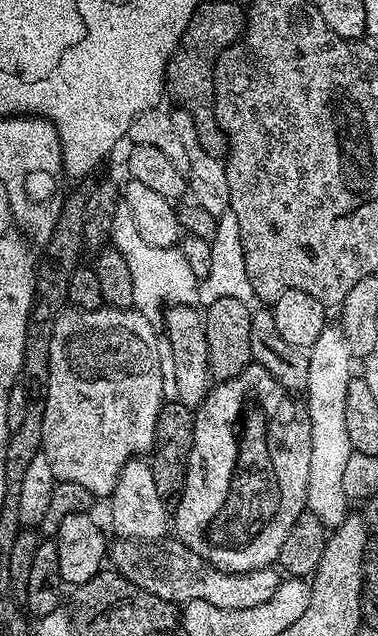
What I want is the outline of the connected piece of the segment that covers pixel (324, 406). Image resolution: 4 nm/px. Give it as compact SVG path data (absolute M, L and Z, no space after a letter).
M326 325L318 341L314 341L314 345L307 348L307 353L310 361L310 377L306 388L310 465L306 507L325 529L335 529L344 522L350 507L342 489L342 469L346 467L346 461L353 453L350 437L346 437L345 407L346 389L350 378L348 372L350 352L339 326Z

